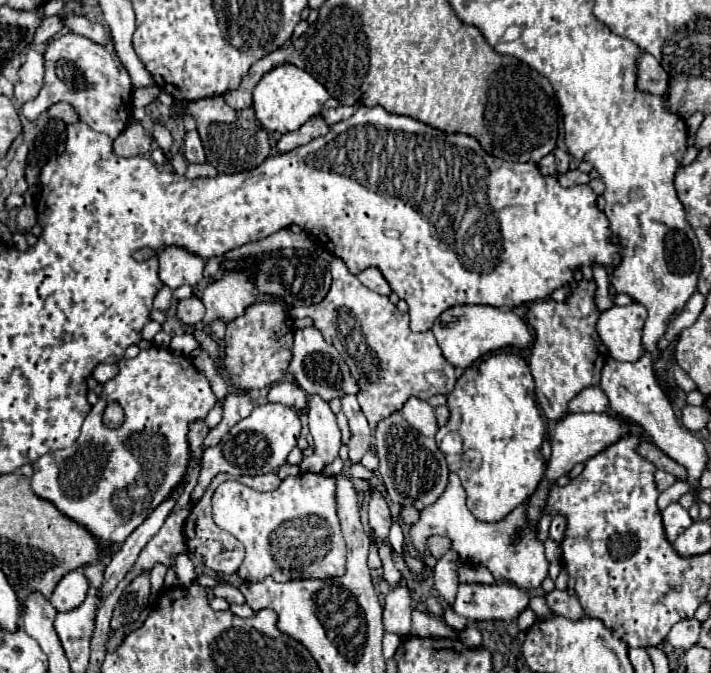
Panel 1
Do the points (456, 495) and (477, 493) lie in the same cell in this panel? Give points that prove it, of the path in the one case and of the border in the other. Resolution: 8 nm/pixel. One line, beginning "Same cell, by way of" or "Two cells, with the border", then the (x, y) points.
Two cells, with the border (449, 471), (454, 471), (459, 476), (460, 482), (464, 490), (466, 490), (467, 505), (470, 512), (478, 520), (482, 521)

